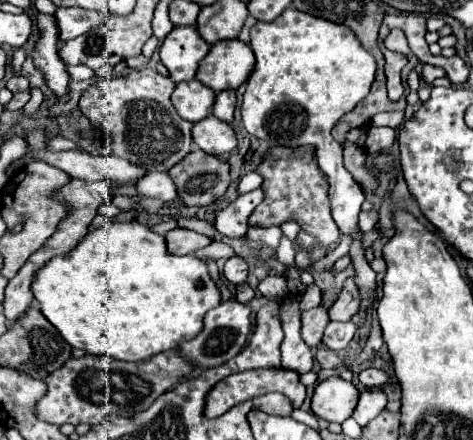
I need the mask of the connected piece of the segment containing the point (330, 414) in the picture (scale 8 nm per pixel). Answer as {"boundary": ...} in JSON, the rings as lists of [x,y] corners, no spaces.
{"boundary":[[[340,375],[320,381],[312,395],[312,411],[320,419],[342,423],[348,419],[358,403],[358,389]]]}

